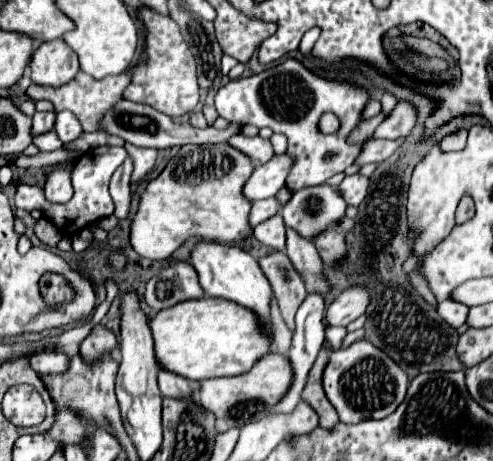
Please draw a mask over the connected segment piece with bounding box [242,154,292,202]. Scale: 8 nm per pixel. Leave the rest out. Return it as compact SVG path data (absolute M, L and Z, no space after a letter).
M286 154L274 156L270 162L256 166L252 176L246 180L242 188L244 198L248 198L250 202L272 198L284 186L290 166L292 166L292 158Z

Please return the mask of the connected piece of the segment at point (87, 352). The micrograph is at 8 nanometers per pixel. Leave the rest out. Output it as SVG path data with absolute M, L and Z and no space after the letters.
M102 324L94 326L92 332L80 342L80 356L88 366L102 362L106 354L114 354L116 350L120 350L116 334Z

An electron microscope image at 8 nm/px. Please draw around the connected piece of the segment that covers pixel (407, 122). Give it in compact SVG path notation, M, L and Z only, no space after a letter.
M398 102L398 106L382 120L382 124L374 130L372 138L384 138L384 140L396 140L410 134L416 120L414 106L408 102Z

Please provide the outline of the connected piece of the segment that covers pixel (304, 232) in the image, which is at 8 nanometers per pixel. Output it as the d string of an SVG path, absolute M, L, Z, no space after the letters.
M322 184L294 192L290 202L282 208L282 218L284 224L292 226L300 236L314 240L316 232L336 228L336 222L344 216L344 210L346 204L342 196L338 196L336 188Z

